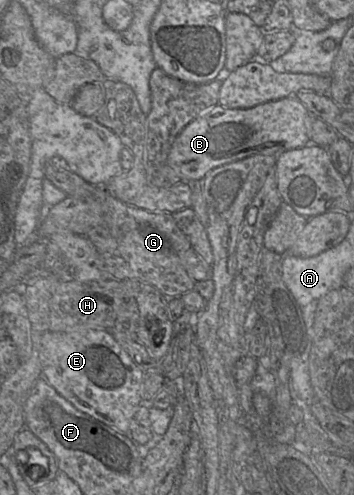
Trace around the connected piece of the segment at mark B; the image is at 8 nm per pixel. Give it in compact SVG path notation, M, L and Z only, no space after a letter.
M291 95L252 108L226 108L219 103L195 118L174 140L168 165L182 181L200 181L212 169L263 154L275 155L310 144L309 119L305 105Z

